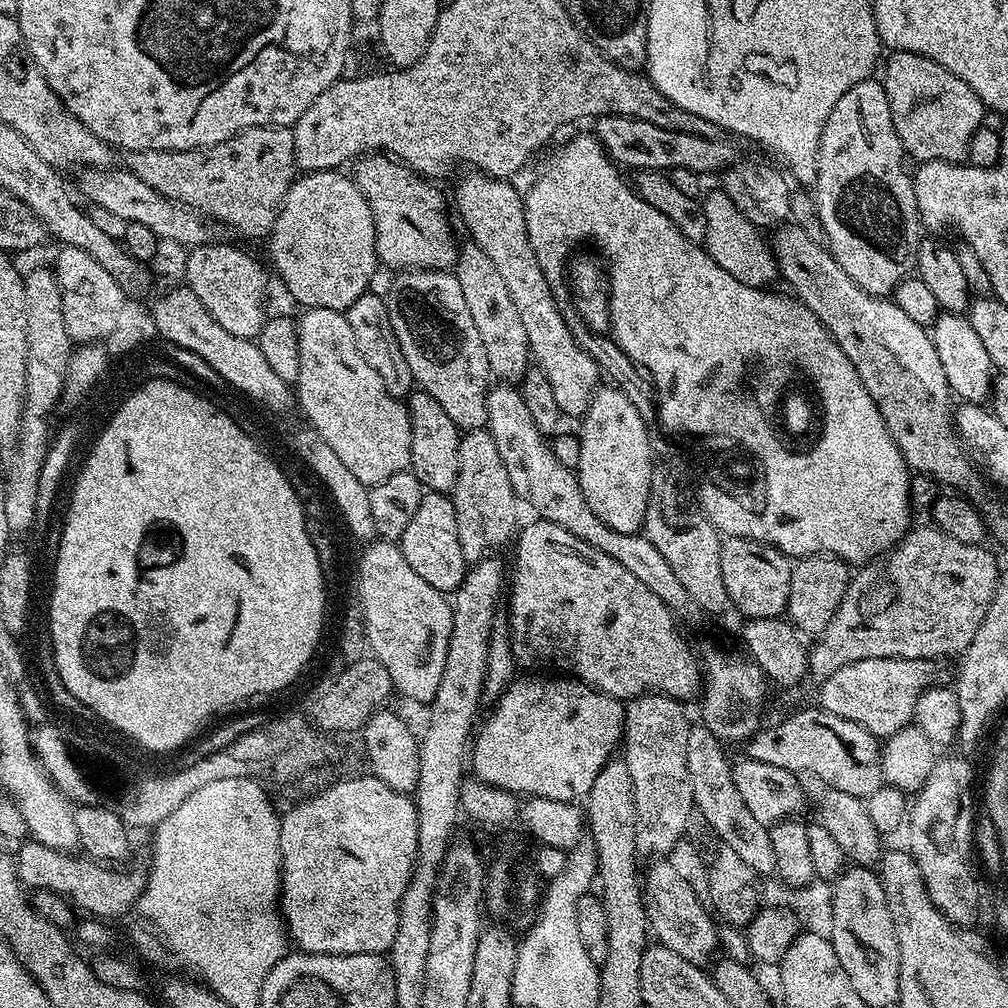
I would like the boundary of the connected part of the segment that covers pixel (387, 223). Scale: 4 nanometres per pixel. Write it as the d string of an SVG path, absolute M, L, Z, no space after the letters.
M365 154L355 161L354 179L358 190L366 198L370 210L376 219L376 259L391 270L415 270L431 268L433 270L448 270L456 263L458 243L452 237L452 224L448 221L450 204L444 201L444 196L435 188L435 183L421 178L407 164L387 154Z

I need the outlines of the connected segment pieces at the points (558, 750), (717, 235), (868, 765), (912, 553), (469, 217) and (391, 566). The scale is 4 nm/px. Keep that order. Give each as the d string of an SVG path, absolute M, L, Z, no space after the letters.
M540 674L529 676L532 676L529 680L513 679L495 701L496 709L489 714L488 721L479 725L470 748L471 771L487 784L515 794L525 792L523 795L528 798L541 796L572 802L578 798L575 796L587 797L594 778L598 778L598 770L613 759L612 751L621 743L625 705L575 678L543 680Z
M723 194L703 197L702 203L706 214L706 234L702 241L704 251L722 266L722 270L730 273L730 278L738 278L738 282L746 282L751 288L763 288L771 285L772 279L777 279L776 260L767 239L762 237L761 229L752 224L734 202Z
M813 706L804 708L801 712L796 712L793 716L785 718L781 724L776 724L773 728L761 727L751 740L747 741L747 759L766 762L770 766L783 766L786 770L803 774L803 772L813 772L818 779L829 789L845 791L846 794L859 798L872 798L879 788L884 784L882 774L882 762L880 761L880 750L882 744L877 736L870 734L858 722L850 722L850 718L838 718L838 714L830 714L824 708Z
M927 526L928 528L913 527L904 539L894 548L889 548L883 558L877 558L871 562L865 563L859 569L860 572L849 579L846 586L846 594L842 594L842 602L838 606L838 610L834 614L834 618L830 618L830 626L826 626L826 630L820 633L815 641L816 645L808 648L808 674L807 683L813 686L819 686L826 682L826 678L830 678L830 674L834 674L834 670L838 670L842 666L846 666L850 662L858 662L866 658L922 658L923 660L937 661L940 656L959 657L968 649L970 642L974 642L974 634L978 630L978 626L982 626L982 618L986 618L986 610L990 606L990 602L996 593L996 583L1000 581L1002 571L1001 565L996 565L996 560L987 552L987 547L979 544L967 544L966 542L958 542L955 538L950 538L950 534L946 534L941 528L935 526Z
M479 170L465 172L468 173L456 184L455 215L456 212L460 215L465 230L472 235L471 243L490 257L502 282L506 282L506 290L510 290L510 298L526 330L531 359L550 381L561 413L565 417L583 417L592 405L592 395L601 387L602 369L591 352L580 345L577 333L558 310L554 294L550 294L550 282L542 274L542 266L538 266L534 246L530 246L524 196L507 179L488 176Z
M377 539L375 542L369 543L368 548L360 556L360 580L358 587L362 589L364 602L362 610L365 611L365 634L367 636L366 644L370 649L371 655L382 662L382 666L386 666L386 674L390 674L392 679L392 687L397 693L401 692L408 700L413 700L421 706L427 705L434 698L434 694L438 694L438 682L442 682L442 670L446 670L446 650L450 650L450 630L452 629L452 605L449 597L443 592L434 590L434 586L430 586L430 582L425 582L423 578L410 567L410 562L406 562L406 558L402 554L399 543L390 540Z

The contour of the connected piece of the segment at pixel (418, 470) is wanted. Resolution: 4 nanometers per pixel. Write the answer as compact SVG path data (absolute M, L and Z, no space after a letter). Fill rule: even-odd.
M419 390L407 397L410 414L410 471L414 473L430 492L451 493L458 482L458 446L462 430L446 415L446 410L430 394Z

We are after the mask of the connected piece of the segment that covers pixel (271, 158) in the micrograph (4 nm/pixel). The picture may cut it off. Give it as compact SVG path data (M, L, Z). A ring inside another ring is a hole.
M288 126L247 128L228 140L205 148L177 152L138 150L124 152L122 158L123 167L142 178L146 186L158 190L158 194L179 204L187 204L192 211L217 225L225 224L260 241L272 233L286 194L298 175L294 134Z

